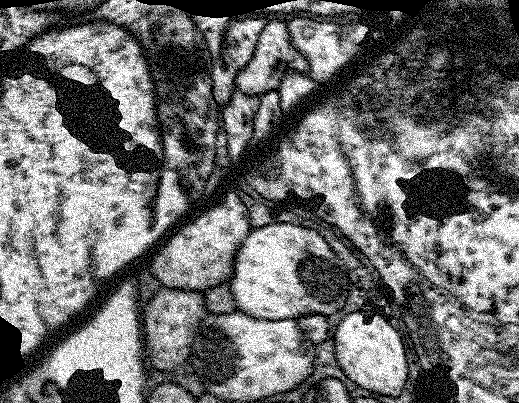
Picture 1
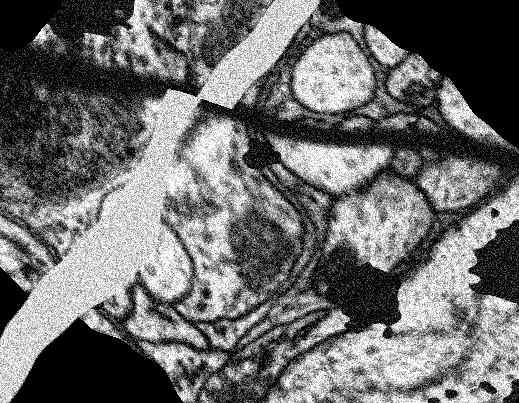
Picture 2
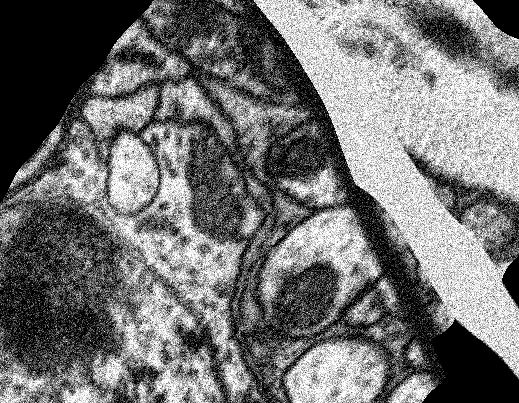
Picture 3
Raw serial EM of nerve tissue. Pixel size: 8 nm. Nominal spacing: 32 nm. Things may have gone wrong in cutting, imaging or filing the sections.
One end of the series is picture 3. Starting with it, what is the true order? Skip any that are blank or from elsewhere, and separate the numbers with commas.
3, 1, 2

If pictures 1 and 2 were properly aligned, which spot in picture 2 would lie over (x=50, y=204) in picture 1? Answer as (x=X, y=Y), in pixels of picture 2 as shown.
(x=431, y=393)

